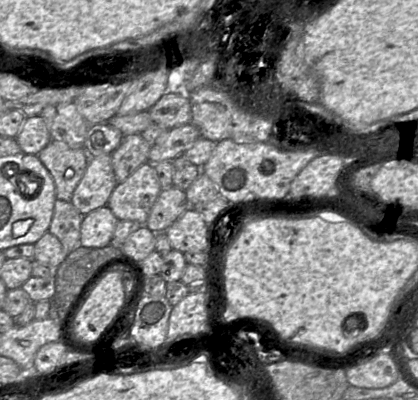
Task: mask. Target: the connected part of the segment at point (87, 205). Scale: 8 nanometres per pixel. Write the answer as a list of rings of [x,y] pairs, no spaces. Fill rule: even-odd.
[[[111,154],[90,157],[86,171],[70,202],[81,215],[87,215],[107,205],[117,184]]]

